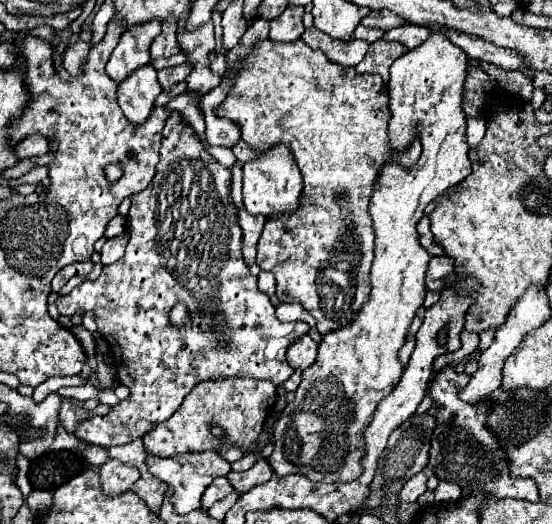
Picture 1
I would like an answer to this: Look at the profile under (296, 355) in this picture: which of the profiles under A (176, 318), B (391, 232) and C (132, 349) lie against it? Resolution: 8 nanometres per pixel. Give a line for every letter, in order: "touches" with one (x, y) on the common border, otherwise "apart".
A: apart
B: touches (315, 358)
C: touches (287, 350)

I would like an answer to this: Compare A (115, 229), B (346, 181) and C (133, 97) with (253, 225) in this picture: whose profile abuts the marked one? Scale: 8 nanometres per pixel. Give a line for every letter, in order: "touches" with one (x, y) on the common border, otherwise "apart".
A: apart
B: touches (258, 240)
C: apart

